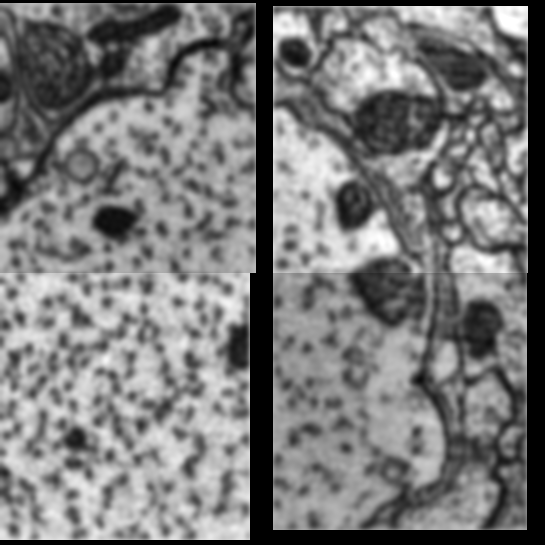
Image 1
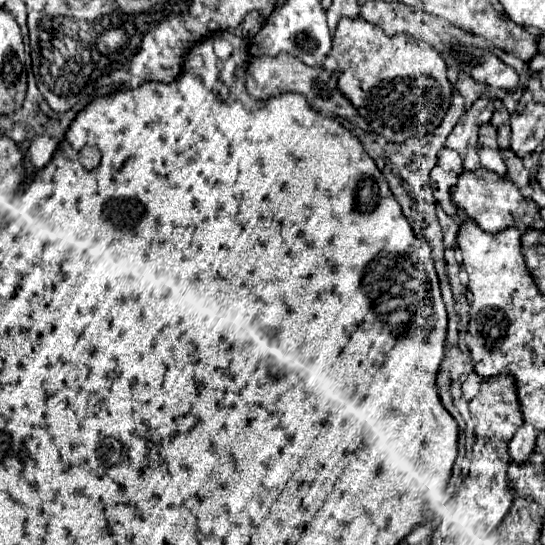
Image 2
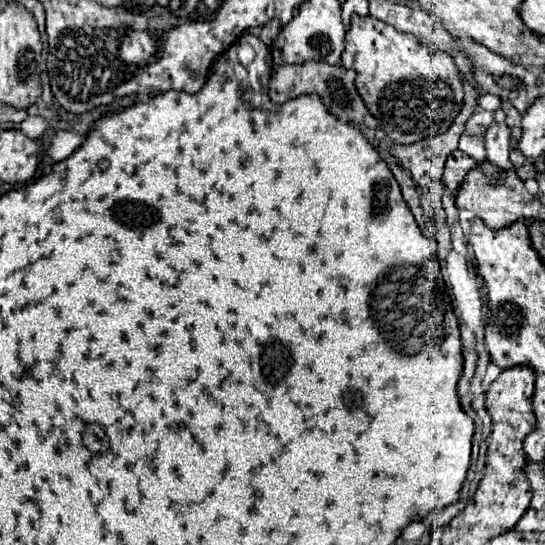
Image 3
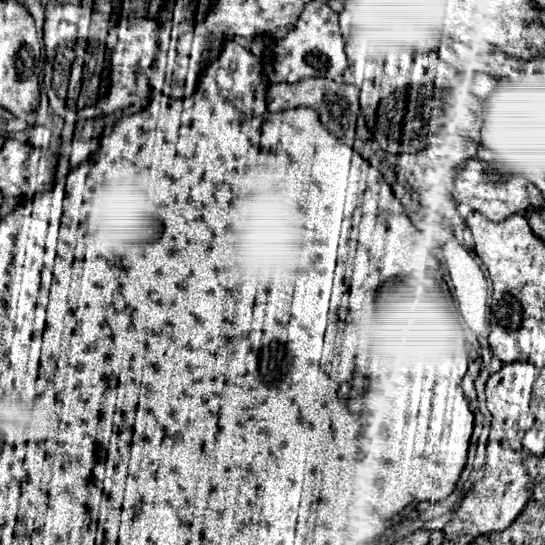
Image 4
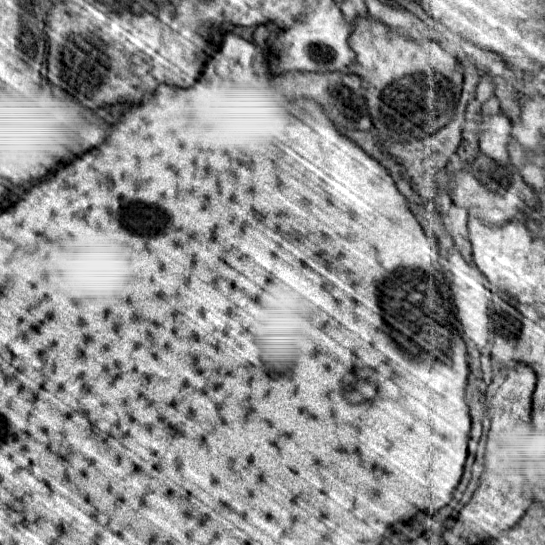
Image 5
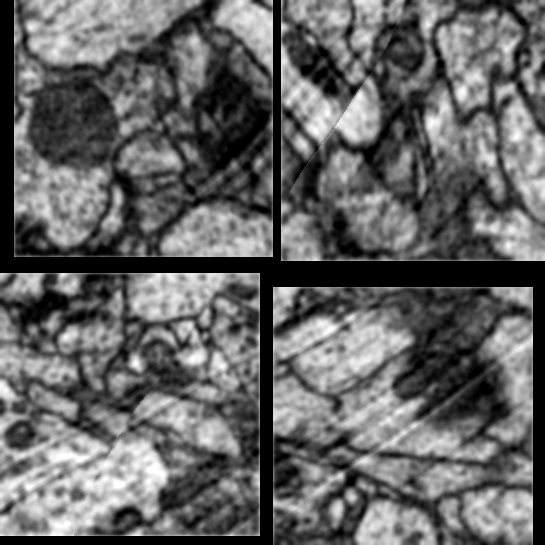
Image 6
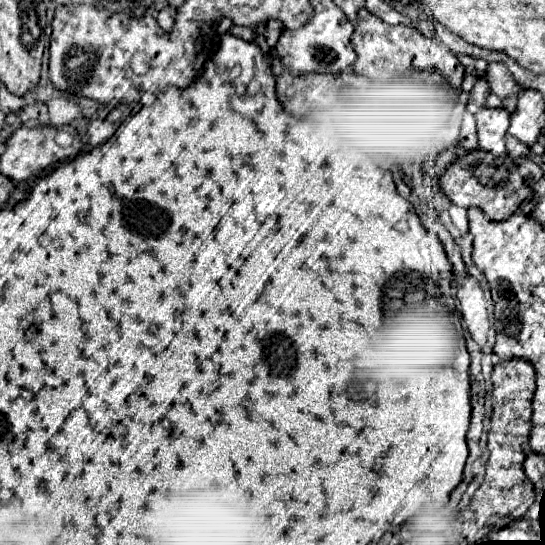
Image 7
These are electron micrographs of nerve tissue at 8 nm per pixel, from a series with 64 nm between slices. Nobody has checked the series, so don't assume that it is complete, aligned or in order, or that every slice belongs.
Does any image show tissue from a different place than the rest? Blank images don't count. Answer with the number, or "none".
6

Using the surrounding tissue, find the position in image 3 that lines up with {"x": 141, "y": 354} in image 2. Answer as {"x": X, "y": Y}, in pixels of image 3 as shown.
{"x": 124, "y": 335}

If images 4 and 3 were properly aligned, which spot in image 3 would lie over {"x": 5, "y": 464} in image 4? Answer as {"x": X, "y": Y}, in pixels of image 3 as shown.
{"x": 2, "y": 446}

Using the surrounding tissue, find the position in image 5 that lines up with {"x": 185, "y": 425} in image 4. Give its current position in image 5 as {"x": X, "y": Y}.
{"x": 187, "y": 416}

